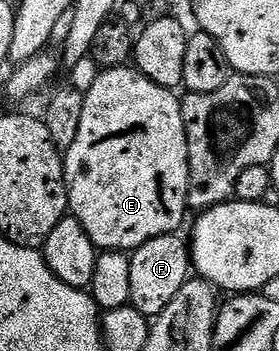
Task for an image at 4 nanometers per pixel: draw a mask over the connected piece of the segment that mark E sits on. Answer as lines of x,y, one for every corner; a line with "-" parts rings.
136,67
105,68
98,73
100,74
93,79
92,86
84,93
82,124
78,127
78,139
74,139
74,143
70,143
70,147
62,157
64,182
68,192
68,208
71,216
76,217
78,223
82,223
86,235
90,235
97,250
131,251
142,247
142,243
146,243
150,239
167,233
176,233
179,225
184,221
184,216
189,216
190,213
188,208
188,144
186,143
186,127
180,110
181,98
173,90
152,82

